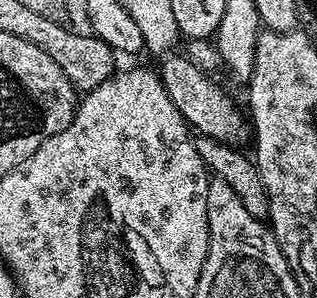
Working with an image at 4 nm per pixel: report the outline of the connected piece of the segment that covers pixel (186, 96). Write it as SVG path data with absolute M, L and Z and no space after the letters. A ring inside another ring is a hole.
M170 53L160 60L159 74L167 89L167 97L175 101L175 109L189 124L197 135L206 135L215 141L223 141L234 145L250 142L251 123L246 112L201 68L193 64L188 54ZM242 111L242 112L241 112Z

